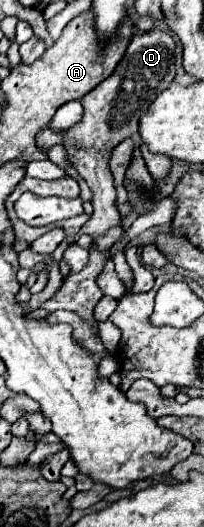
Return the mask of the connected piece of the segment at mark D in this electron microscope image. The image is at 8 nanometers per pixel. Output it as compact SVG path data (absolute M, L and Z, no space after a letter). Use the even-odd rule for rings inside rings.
M149 30L133 34L129 40L129 46L125 50L123 60L115 68L115 72L95 86L81 102L85 104L85 112L81 122L77 122L71 130L65 132L63 144L67 148L71 164L77 168L79 176L87 182L87 186L93 192L91 204L93 214L87 220L87 224L81 228L75 236L67 237L51 254L55 264L59 265L64 251L68 246L77 242L83 234L91 236L103 236L111 228L123 226L123 218L117 208L117 190L113 184L113 176L109 170L111 150L123 142L125 138L133 136L139 130L139 118L149 108L149 104L173 82L175 78L175 38L169 32L163 30ZM137 102L143 102L143 108L137 106Z

